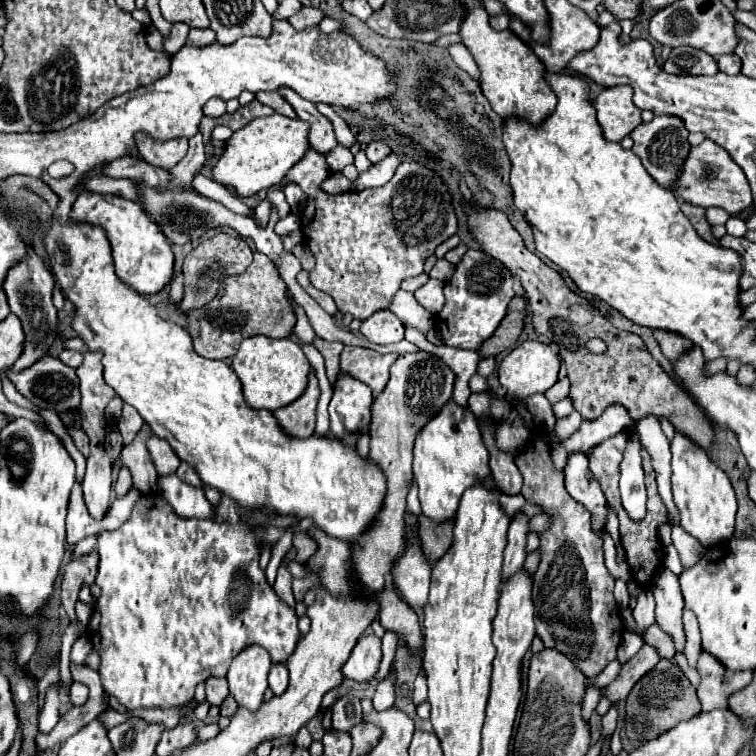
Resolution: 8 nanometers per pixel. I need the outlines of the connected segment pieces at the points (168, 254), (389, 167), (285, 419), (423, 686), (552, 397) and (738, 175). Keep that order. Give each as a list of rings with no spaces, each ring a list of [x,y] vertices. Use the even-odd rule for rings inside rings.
[[[83,190],[69,212],[69,220],[73,222],[87,222],[93,226],[101,226],[107,234],[107,240],[113,250],[115,274],[117,278],[137,290],[139,294],[155,294],[159,292],[173,274],[173,252],[159,230],[159,226],[145,214],[145,210],[127,198],[117,194],[97,194]]]
[[[389,154],[381,162],[373,164],[367,172],[359,174],[359,178],[357,178],[357,190],[365,190],[365,188],[375,188],[375,186],[387,184],[393,178],[393,174],[395,174],[395,170],[397,170],[399,164],[401,164],[401,156]]]
[[[311,370],[305,392],[289,406],[275,410],[275,418],[281,422],[281,426],[285,428],[287,434],[293,434],[297,438],[307,438],[309,434],[313,434],[319,394],[321,394],[321,390],[319,390],[317,376],[315,376],[315,370]]]
[[[417,676],[415,678],[415,688],[413,688],[413,702],[415,704],[421,704],[421,702],[425,702],[427,700],[427,680],[425,680],[425,676]]]
[[[561,378],[561,380],[551,388],[551,390],[545,392],[545,396],[549,398],[551,404],[555,404],[555,402],[559,402],[559,400],[563,400],[563,398],[569,396],[569,388],[571,388],[569,378]]]
[[[705,140],[703,144],[693,146],[693,156],[689,156],[689,162],[685,162],[685,178],[681,178],[681,182],[685,182],[685,190],[681,190],[681,194],[675,196],[697,206],[719,206],[731,214],[737,214],[737,210],[745,210],[753,204],[745,172],[713,140]]]

